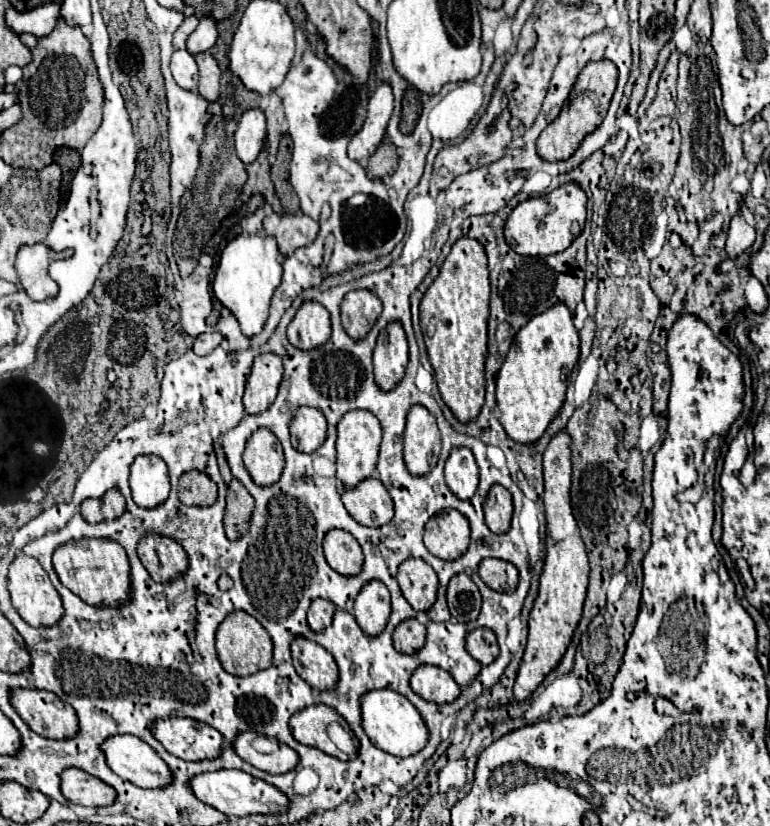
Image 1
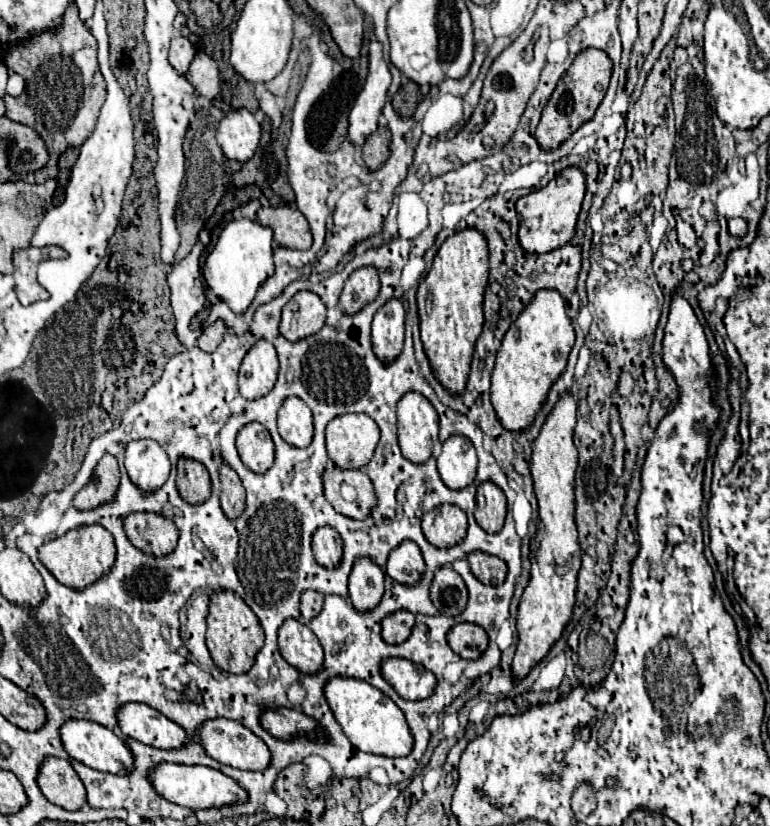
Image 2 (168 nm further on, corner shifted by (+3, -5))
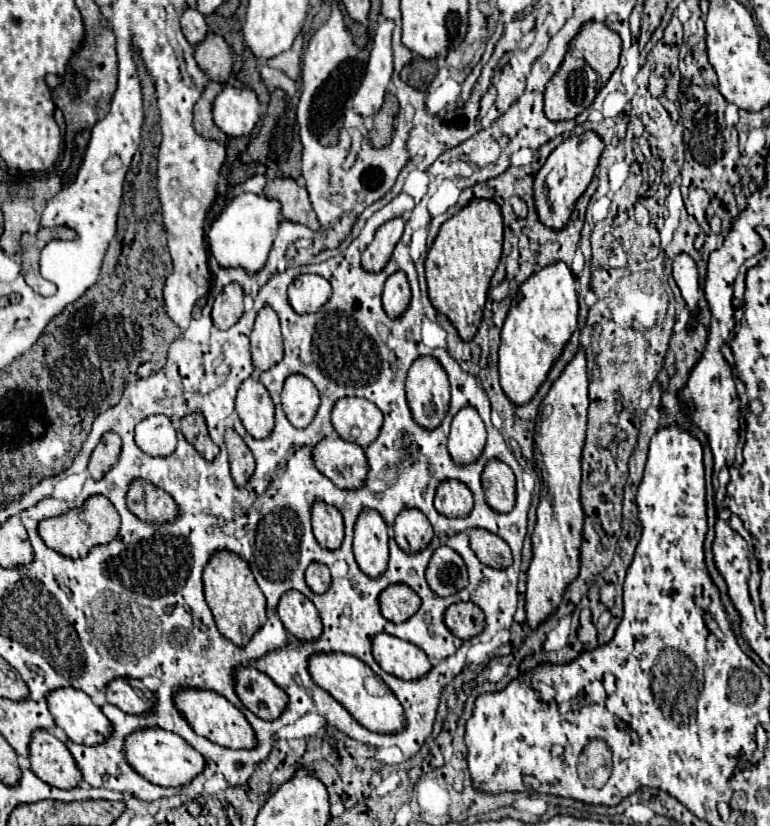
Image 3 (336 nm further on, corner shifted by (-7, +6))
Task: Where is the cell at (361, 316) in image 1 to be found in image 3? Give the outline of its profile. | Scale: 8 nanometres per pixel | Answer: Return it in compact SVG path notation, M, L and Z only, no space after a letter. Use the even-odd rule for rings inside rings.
M399 217L377 229L375 239L363 251L363 257L361 257L363 269L367 269L369 273L379 273L379 269L383 269L383 265L387 265L395 245L399 243L399 239L403 235L403 225L405 225L405 221Z

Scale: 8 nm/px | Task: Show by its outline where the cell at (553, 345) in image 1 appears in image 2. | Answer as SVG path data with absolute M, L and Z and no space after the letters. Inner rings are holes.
M537 290L533 300L509 326L491 374L491 402L503 428L517 432L529 426L537 408L545 402L551 384L565 370L573 342L575 332L567 314L565 298L557 290Z

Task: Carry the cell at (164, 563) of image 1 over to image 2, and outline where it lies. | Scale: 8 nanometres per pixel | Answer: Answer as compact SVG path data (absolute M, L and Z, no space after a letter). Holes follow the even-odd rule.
M133 512L123 520L123 528L133 546L153 556L165 556L177 546L179 530L171 518L155 512Z

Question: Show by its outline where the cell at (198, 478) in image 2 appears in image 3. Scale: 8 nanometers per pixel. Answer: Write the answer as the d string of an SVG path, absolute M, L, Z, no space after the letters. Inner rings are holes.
M193 413L181 419L181 433L199 451L199 455L205 461L213 461L219 455L219 447L211 441L205 427L205 419L199 413Z

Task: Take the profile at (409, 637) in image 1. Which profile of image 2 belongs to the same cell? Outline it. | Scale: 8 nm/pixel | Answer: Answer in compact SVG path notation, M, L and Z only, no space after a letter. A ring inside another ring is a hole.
M397 610L381 620L381 636L387 644L401 644L409 638L413 624L415 614L411 614L409 610Z

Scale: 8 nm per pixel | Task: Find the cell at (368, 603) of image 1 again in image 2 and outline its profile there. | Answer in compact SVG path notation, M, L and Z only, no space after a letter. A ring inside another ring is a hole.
M367 556L353 562L349 574L349 600L357 610L375 608L383 596L385 572Z

